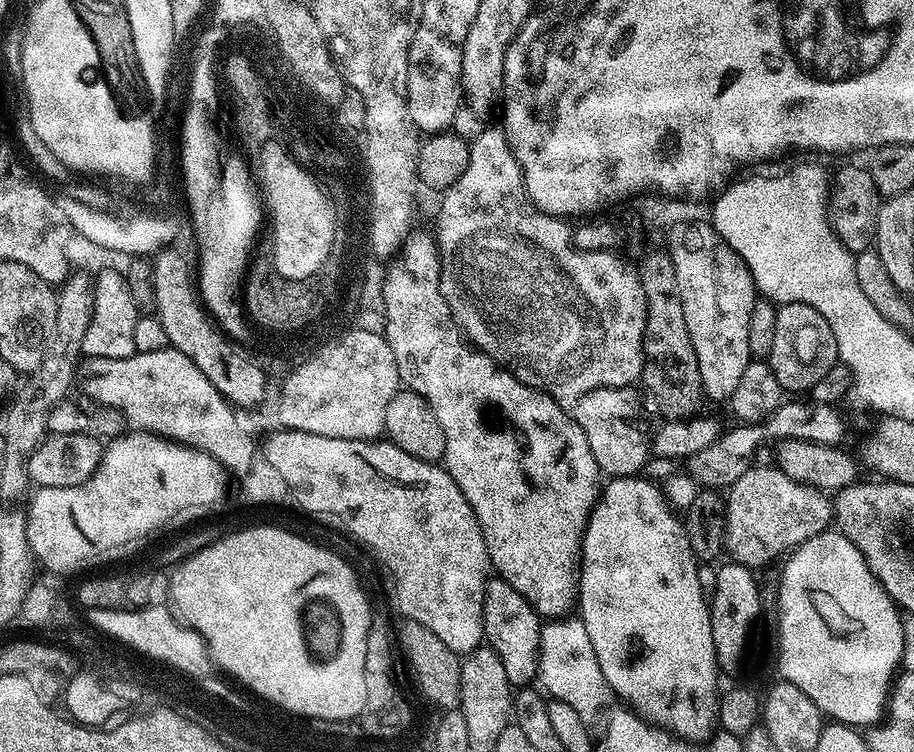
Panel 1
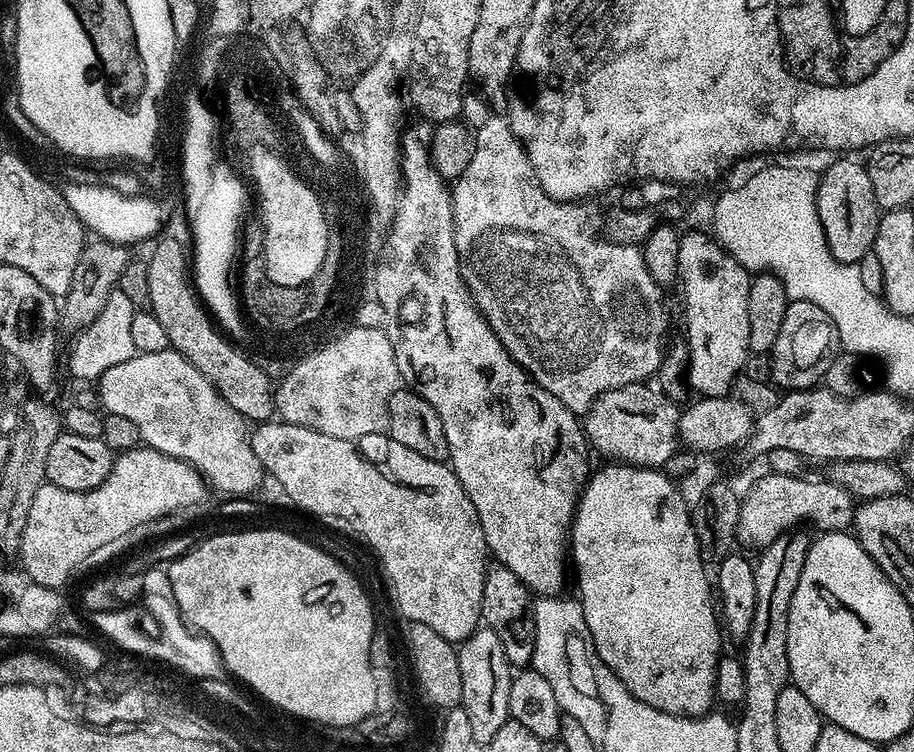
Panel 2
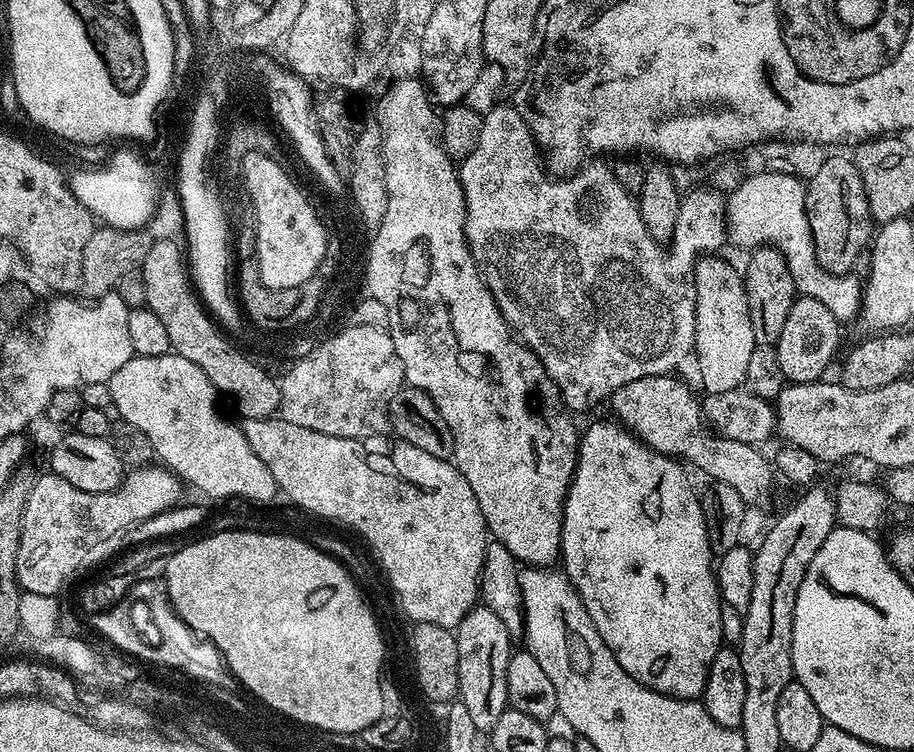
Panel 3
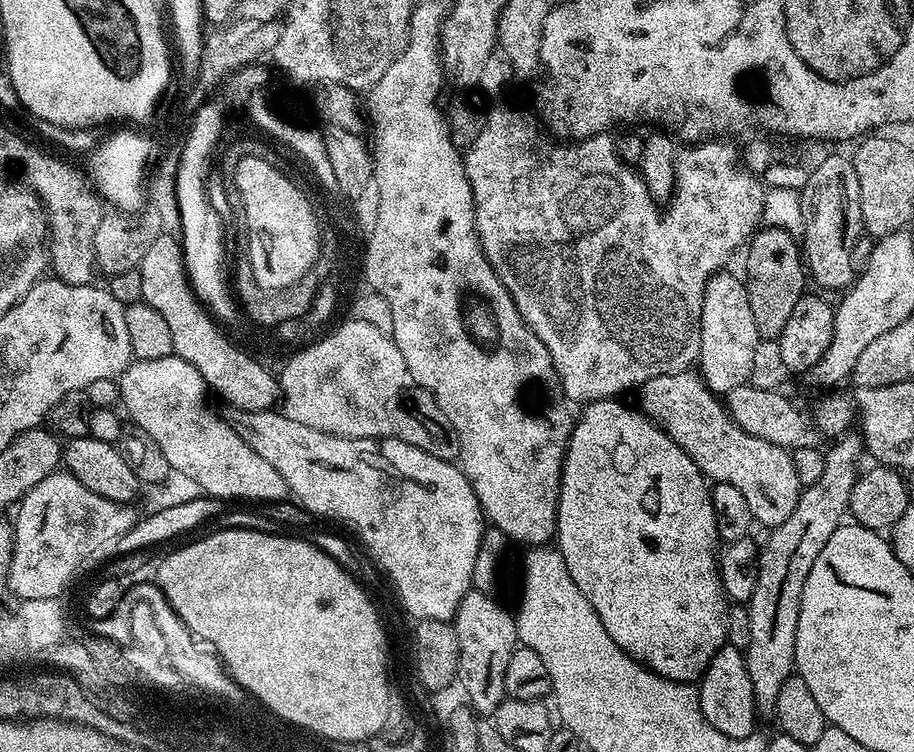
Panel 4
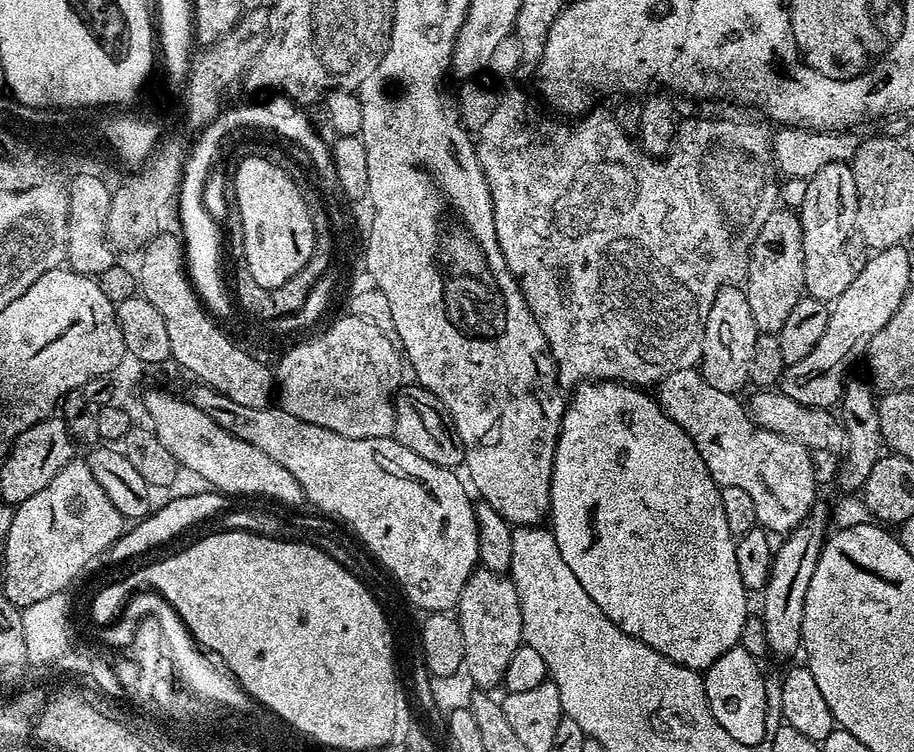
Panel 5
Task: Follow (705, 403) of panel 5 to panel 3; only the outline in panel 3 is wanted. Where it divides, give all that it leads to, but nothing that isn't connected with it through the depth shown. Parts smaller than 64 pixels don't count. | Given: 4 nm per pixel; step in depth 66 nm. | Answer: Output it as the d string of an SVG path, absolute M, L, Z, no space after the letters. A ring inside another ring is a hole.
M669 374L626 382L626 386L619 388L610 397L611 415L641 444L663 456L683 458L698 471L705 472L709 481L717 480L734 486L734 490L742 494L745 505L758 503L772 488L773 465L767 459L764 461L764 456L760 453L763 451L757 445L734 442L713 432L705 421L698 396L696 400L695 394L676 378Z

